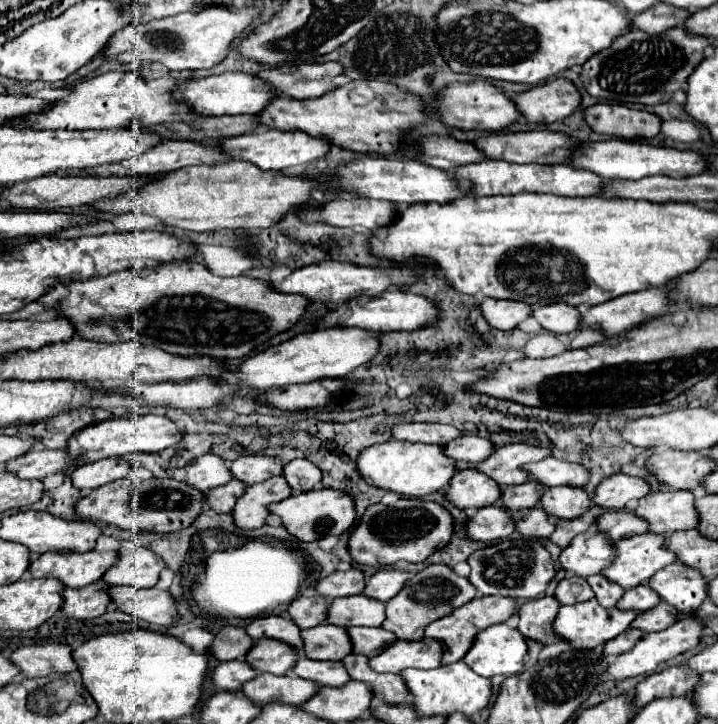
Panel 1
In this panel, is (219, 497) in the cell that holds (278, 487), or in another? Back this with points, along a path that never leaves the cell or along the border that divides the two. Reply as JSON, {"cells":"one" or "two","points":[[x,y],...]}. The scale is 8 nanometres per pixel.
{"cells":"two","points":[[231,513],[234,511],[234,506],[236,505],[238,498],[241,498],[246,493],[247,485]]}

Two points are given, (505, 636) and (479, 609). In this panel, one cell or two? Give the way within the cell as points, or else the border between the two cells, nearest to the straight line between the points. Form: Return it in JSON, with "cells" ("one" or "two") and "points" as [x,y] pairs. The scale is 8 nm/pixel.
{"cells":"two","points":[[463,660],[468,650],[472,648],[472,644],[479,633],[482,633],[490,626],[505,623]]}

